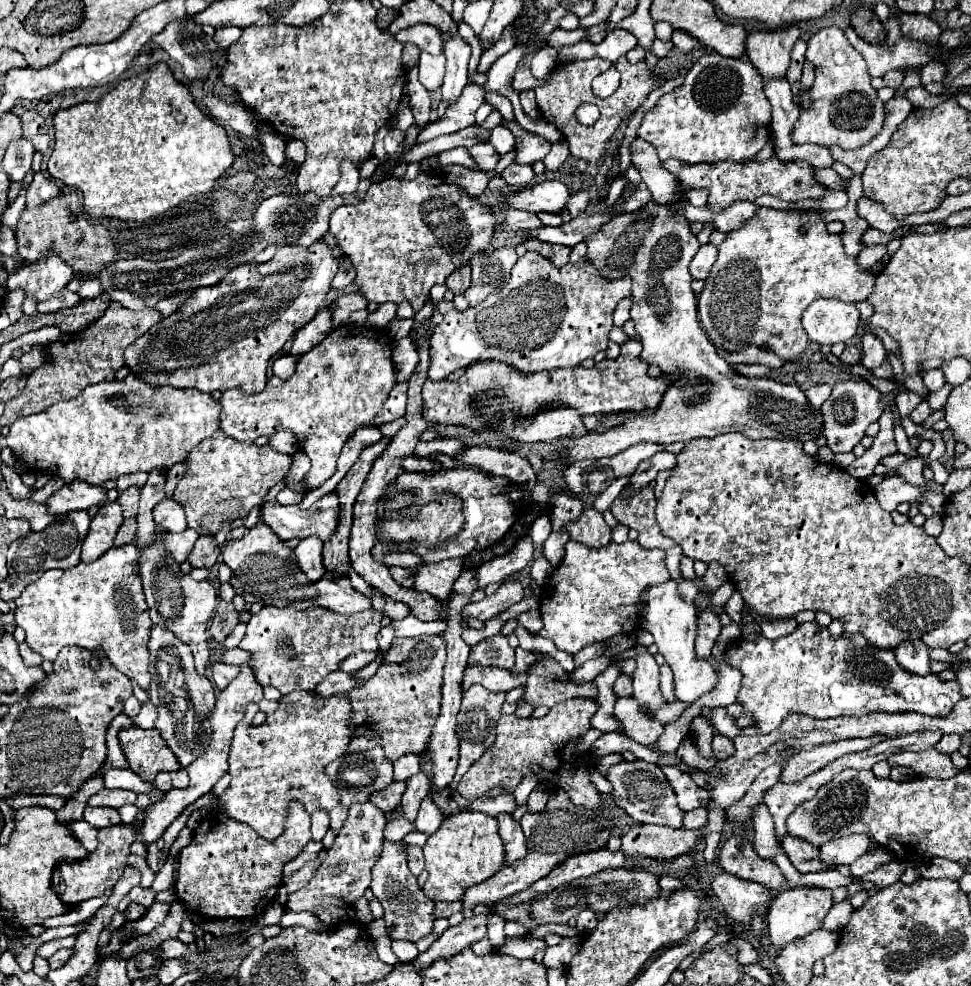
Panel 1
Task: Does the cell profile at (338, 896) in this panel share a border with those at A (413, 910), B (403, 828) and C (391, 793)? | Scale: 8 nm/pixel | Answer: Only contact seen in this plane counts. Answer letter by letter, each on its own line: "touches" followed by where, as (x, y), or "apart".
A: touches (374, 864)
B: touches (382, 829)
C: touches (377, 807)

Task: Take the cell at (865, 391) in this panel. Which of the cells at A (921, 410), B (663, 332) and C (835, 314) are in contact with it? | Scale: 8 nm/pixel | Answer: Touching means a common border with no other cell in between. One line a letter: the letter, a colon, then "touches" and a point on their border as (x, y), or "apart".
A: apart
B: touches (822, 421)
C: apart

